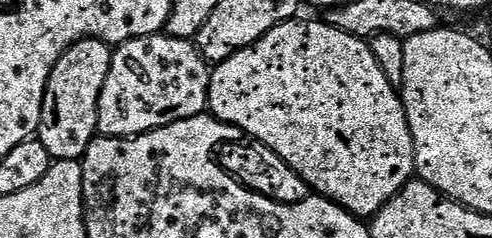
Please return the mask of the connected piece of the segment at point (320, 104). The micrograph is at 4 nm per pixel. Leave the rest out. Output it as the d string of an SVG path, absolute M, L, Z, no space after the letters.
M319 19L319 21L299 20L284 21L283 24L273 27L260 41L237 51L232 57L212 68L209 99L207 100L210 116L217 118L218 121L224 121L226 125L235 125L248 138L265 143L265 147L269 147L274 153L281 155L281 159L285 159L285 163L289 163L289 167L293 167L293 171L297 171L297 175L301 175L301 179L305 179L312 194L326 197L328 201L337 203L354 217L370 219L381 211L381 207L385 207L385 203L389 203L389 199L393 199L393 195L401 192L416 176L417 138L413 132L412 122L403 106L400 90L389 83L385 71L381 71L377 59L373 59L371 46L364 38L349 35L345 31L327 24L323 19Z

